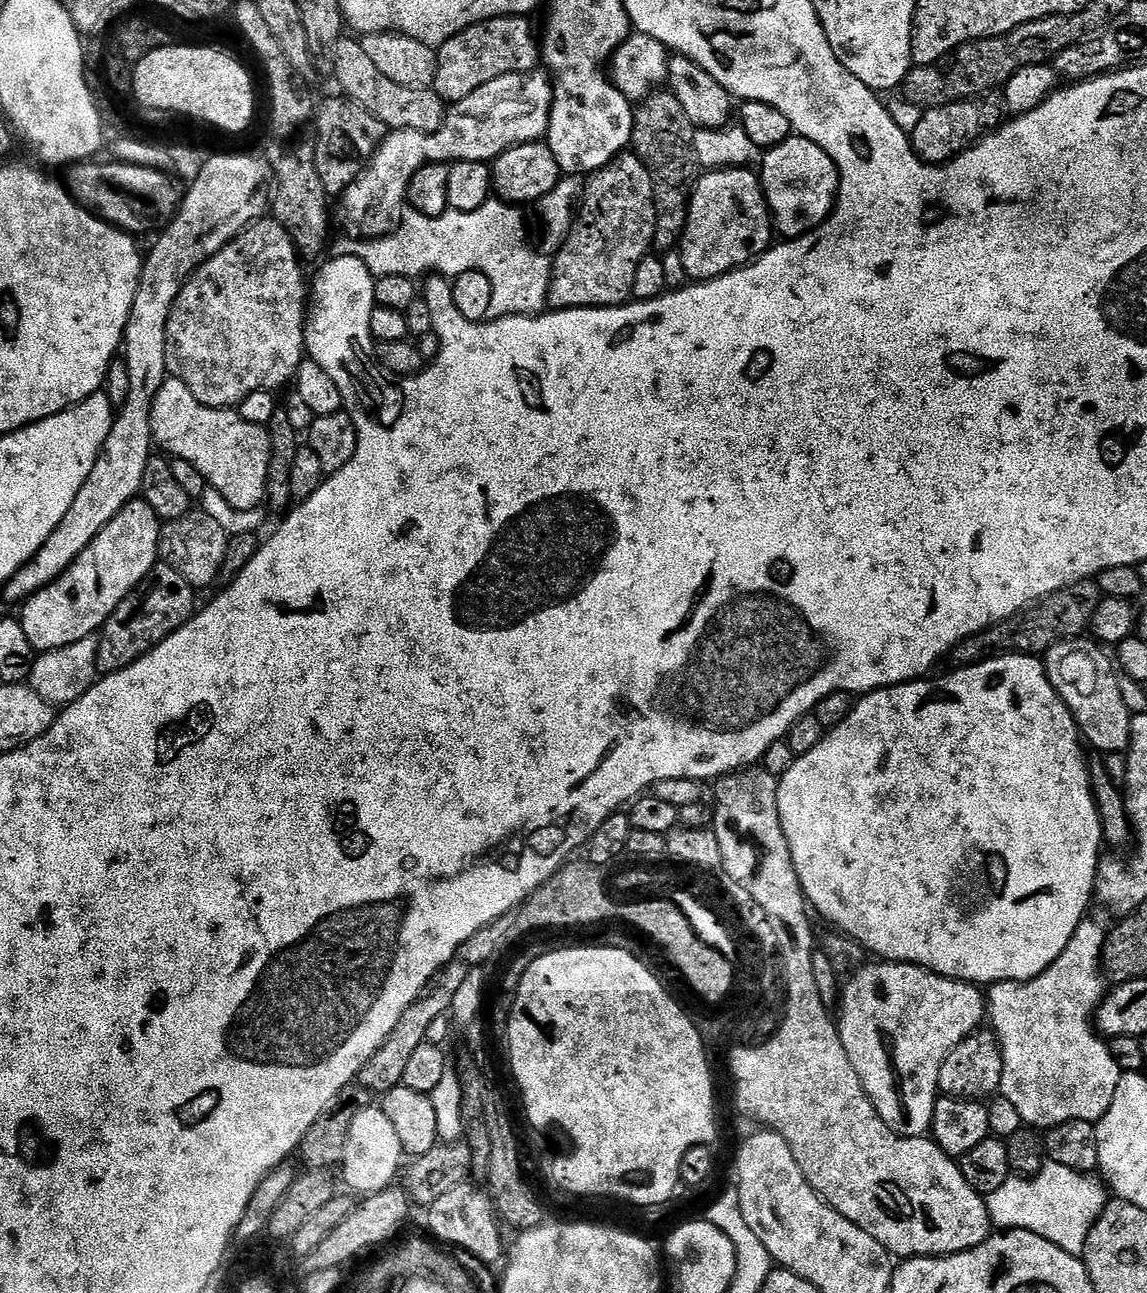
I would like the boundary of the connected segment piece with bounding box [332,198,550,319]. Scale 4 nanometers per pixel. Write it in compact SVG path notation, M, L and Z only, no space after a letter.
M496 198L472 211L449 209L440 216L421 219L422 226L406 226L394 234L370 241L344 238L334 249L335 256L354 256L369 262L373 277L411 276L438 273L446 278L478 270L491 284L488 319L531 316L545 311L548 302L550 260L535 252L524 237L524 220L511 204Z

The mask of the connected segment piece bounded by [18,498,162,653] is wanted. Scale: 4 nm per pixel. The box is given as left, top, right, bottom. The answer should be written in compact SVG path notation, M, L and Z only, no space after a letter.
M144 499L132 500L117 516L110 518L98 538L78 554L75 562L54 583L23 601L24 609L18 613L18 619L37 653L70 646L99 633L118 605L156 567L161 527L160 516L154 514Z

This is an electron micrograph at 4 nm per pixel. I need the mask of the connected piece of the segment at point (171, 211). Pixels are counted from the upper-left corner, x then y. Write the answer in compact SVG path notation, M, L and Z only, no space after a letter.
M93 158L76 162L67 169L66 187L81 208L111 224L113 228L129 234L148 232L156 227L159 229L175 216L178 192L176 196L176 188L167 171L119 162L99 164L98 161Z

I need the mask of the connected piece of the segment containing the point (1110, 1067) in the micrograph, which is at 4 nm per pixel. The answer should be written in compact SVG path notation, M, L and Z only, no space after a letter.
M1085 915L1084 921L1078 926L1078 930L1074 930L1074 938L1070 938L1070 942L1066 942L1066 950L1062 950L1062 954L1058 954L1058 958L1045 972L1038 974L1032 980L1021 980L1019 982L1007 980L1001 984L991 985L986 992L986 1016L990 1024L992 1020L993 1025L991 1024L991 1027L996 1033L997 1040L1000 1041L1000 1053L1004 1059L999 1095L1005 1096L1016 1107L1021 1121L1025 1125L1036 1130L1047 1130L1075 1120L1090 1120L1093 1122L1100 1120L1106 1114L1106 1110L1110 1110L1110 1102L1114 1102L1114 1090L1118 1090L1118 1082L1122 1075L1118 1062L1114 1062L1114 1058L1110 1054L1108 1040L1101 1036L1094 1027L1096 1009L1099 1008L1101 1000L1106 995L1106 987L1104 988L1106 976L1102 971L1100 959L1104 953L1104 943L1110 931L1110 924L1107 924L1102 917L1092 915Z

